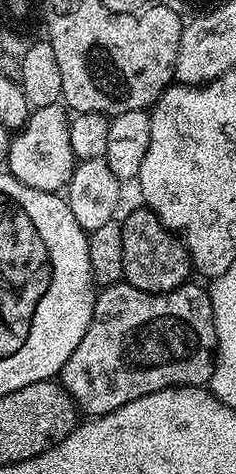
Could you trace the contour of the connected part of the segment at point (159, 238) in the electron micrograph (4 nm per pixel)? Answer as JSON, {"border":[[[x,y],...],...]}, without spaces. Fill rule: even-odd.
{"border":[[[145,207],[134,209],[127,215],[126,221],[121,222],[122,238],[124,239],[124,263],[122,267],[122,276],[125,284],[136,287],[145,293],[171,293],[173,289],[178,289],[187,284],[191,276],[192,266],[190,264],[190,255],[186,252],[186,246],[175,234],[163,227],[158,221],[156,214],[151,213]]]}

